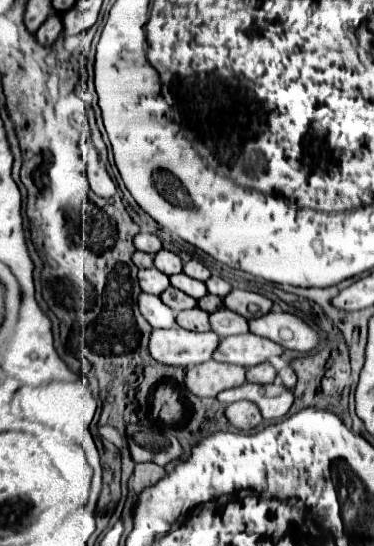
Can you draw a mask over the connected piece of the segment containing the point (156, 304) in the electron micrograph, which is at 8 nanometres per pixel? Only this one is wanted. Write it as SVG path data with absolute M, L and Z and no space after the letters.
M141 293L139 295L139 311L143 313L143 317L147 317L147 321L151 323L151 327L175 327L175 311L171 307L167 307L161 297L157 295L149 295L149 293Z

